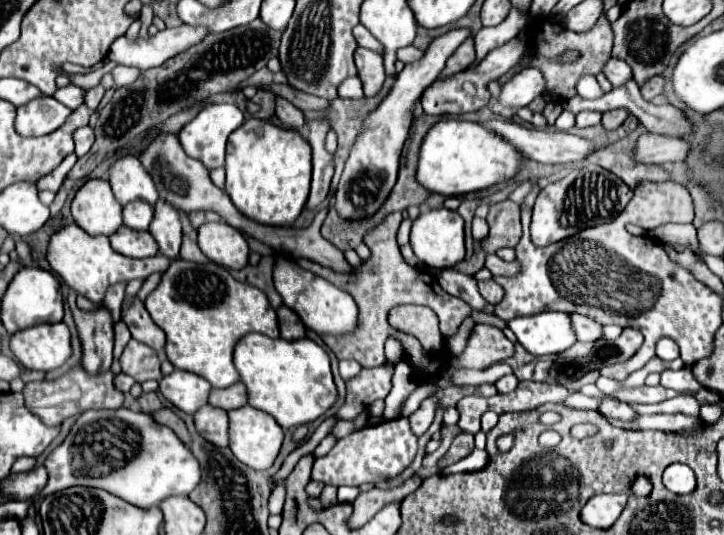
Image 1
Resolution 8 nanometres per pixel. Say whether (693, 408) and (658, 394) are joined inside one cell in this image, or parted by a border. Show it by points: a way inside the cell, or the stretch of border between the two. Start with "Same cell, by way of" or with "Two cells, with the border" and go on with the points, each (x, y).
Two cells, with the border (629, 405), (630, 403), (639, 403), (643, 405), (657, 404), (665, 400), (677, 397), (678, 395), (680, 395), (680, 393)

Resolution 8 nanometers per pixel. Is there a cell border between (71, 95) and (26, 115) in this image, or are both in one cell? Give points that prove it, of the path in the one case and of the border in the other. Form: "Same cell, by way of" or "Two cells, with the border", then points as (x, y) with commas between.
Two cells, with the border (54, 97), (57, 100), (59, 100), (61, 104), (64, 104), (65, 106), (67, 106), (67, 108), (70, 108), (72, 111)

